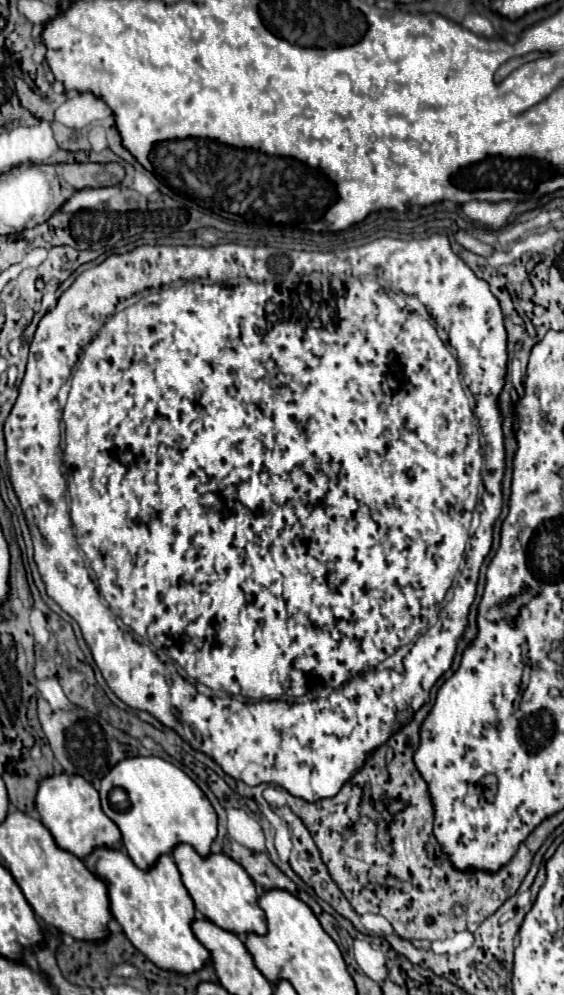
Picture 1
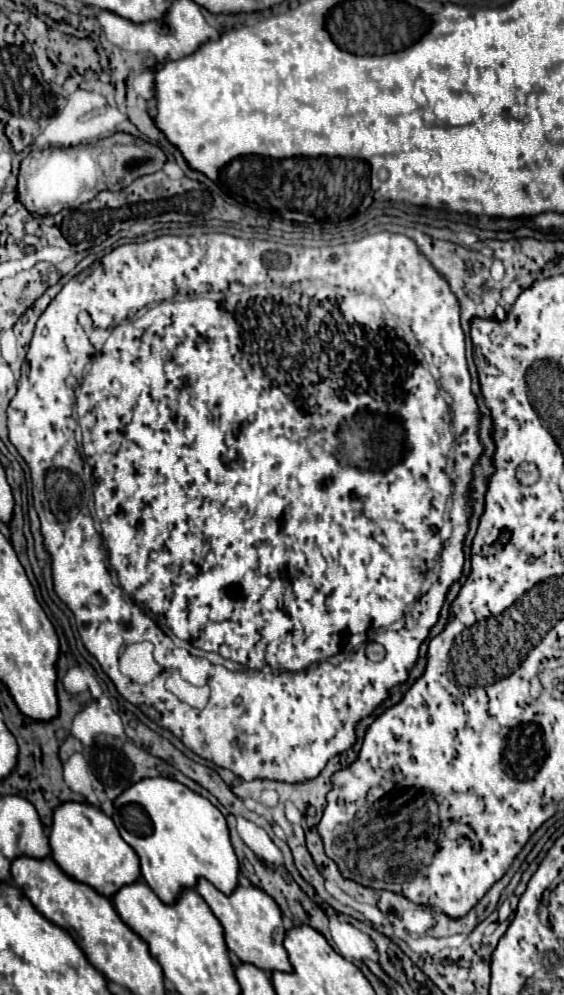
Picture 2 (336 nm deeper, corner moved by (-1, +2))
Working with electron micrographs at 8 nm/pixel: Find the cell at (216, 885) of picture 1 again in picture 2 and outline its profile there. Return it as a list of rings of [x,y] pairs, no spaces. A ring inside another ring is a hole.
[[[199,879],[197,893],[205,899],[215,917],[221,921],[229,951],[233,951],[243,963],[251,963],[263,971],[293,971],[287,959],[287,951],[283,947],[285,927],[281,919],[281,909],[273,901],[273,897],[257,887],[237,887],[233,895],[225,895],[215,889],[207,879]]]

